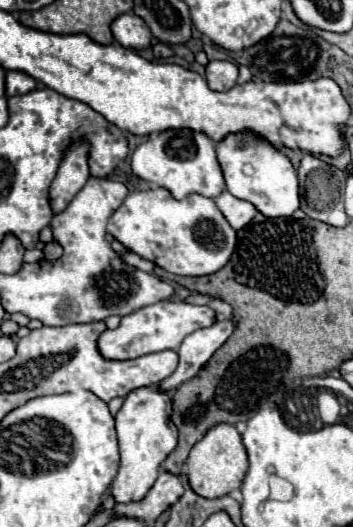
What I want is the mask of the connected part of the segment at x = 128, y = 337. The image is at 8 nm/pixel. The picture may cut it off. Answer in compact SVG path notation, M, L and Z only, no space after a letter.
M158 302L152 306L146 306L134 314L128 314L122 318L120 326L116 330L106 330L100 340L98 340L98 348L102 352L104 358L108 360L130 360L130 358L138 358L144 354L152 354L152 352L162 352L162 350L178 350L180 342L200 330L200 328L208 328L214 324L214 310L208 306L194 306L188 302Z

